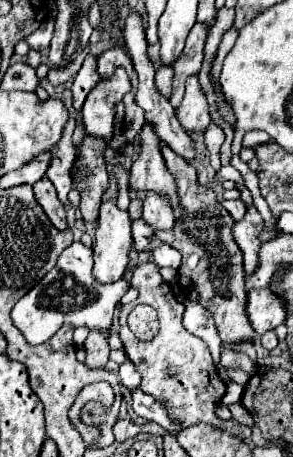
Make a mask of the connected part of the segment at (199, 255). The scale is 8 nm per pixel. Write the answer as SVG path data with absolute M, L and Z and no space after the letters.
M161 142L161 154L167 170L177 182L177 192L183 204L183 216L175 220L175 228L171 232L155 232L155 236L165 244L177 248L183 256L183 264L179 268L179 286L183 288L187 298L199 302L211 312L221 340L233 344L253 344L255 332L251 330L251 324L247 322L245 314L245 272L241 250L233 240L233 218L215 200L213 190L197 184L195 168L187 160L179 158L165 142Z

